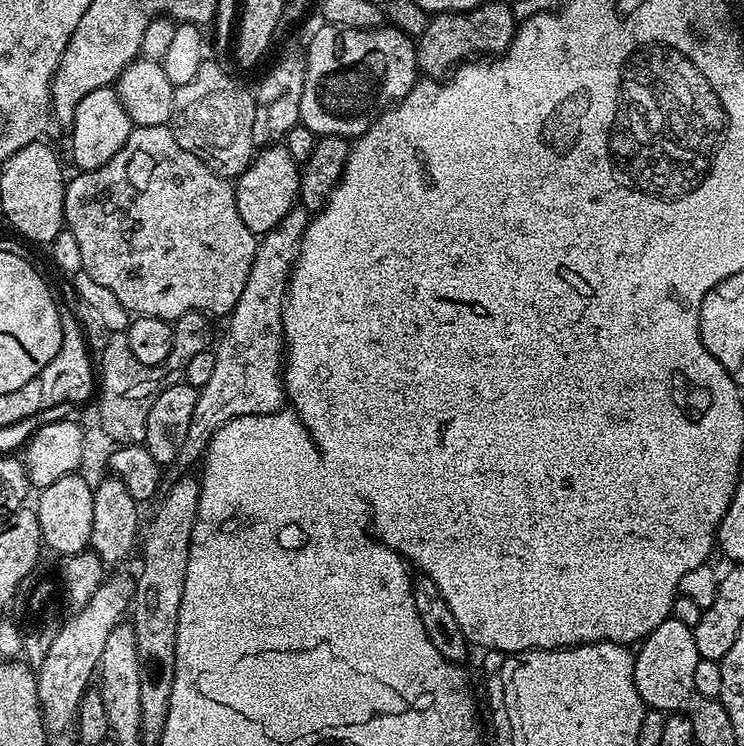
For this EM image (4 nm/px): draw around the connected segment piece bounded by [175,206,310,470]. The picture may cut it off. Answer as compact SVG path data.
M297 206L274 226L265 236L259 237L250 268L250 278L242 290L242 298L227 317L228 329L215 345L214 374L206 386L198 389L198 402L194 402L194 415L190 418L190 430L186 430L186 442L178 450L175 467L192 470L204 458L212 436L226 422L243 416L274 414L286 404L284 391L284 302L288 294L288 280L296 255L300 252L300 239L308 228L310 213Z

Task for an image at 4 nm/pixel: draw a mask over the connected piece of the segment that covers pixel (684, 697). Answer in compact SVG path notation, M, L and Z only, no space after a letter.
M676 619L664 620L662 626L644 637L634 652L634 686L640 701L649 709L665 714L688 709L689 700L698 696L694 686L694 670L701 659L698 646L694 646L692 628Z

